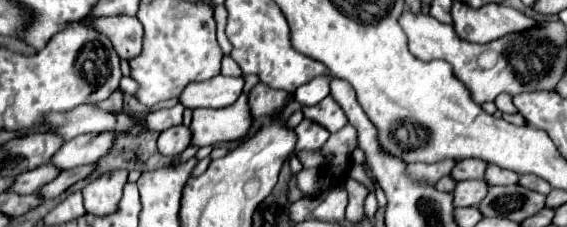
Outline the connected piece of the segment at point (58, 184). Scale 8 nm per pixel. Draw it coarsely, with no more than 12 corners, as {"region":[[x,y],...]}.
{"region":[[93,166],[63,170],[41,190],[43,198],[55,198],[67,192],[79,180],[85,180]]}

